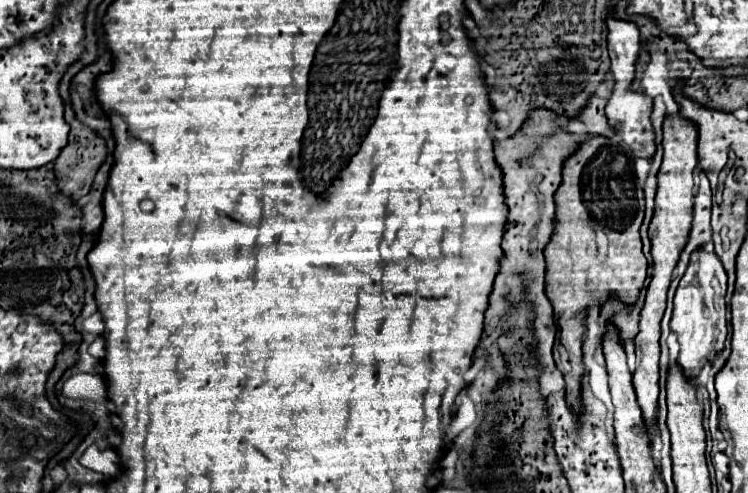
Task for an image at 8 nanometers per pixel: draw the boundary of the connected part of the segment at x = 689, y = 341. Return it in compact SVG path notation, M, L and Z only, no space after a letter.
M697 248L691 254L689 266L675 292L675 308L671 318L671 330L677 332L677 342L681 346L679 366L691 378L697 378L703 364L713 360L713 356L723 348L727 336L725 320L725 292L727 292L727 274L719 256L711 248Z

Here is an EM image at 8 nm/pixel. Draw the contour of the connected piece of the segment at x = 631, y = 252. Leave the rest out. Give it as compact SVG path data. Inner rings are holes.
M589 136L565 160L561 184L555 192L553 236L543 250L545 256L545 294L553 306L559 328L557 342L565 352L553 352L555 364L567 384L567 400L577 408L579 380L583 368L583 316L595 302L601 304L607 294L617 294L625 302L635 302L645 274L647 260L641 252L639 228L643 220L645 198L639 180L635 180L633 156L625 144L613 144L605 136Z

